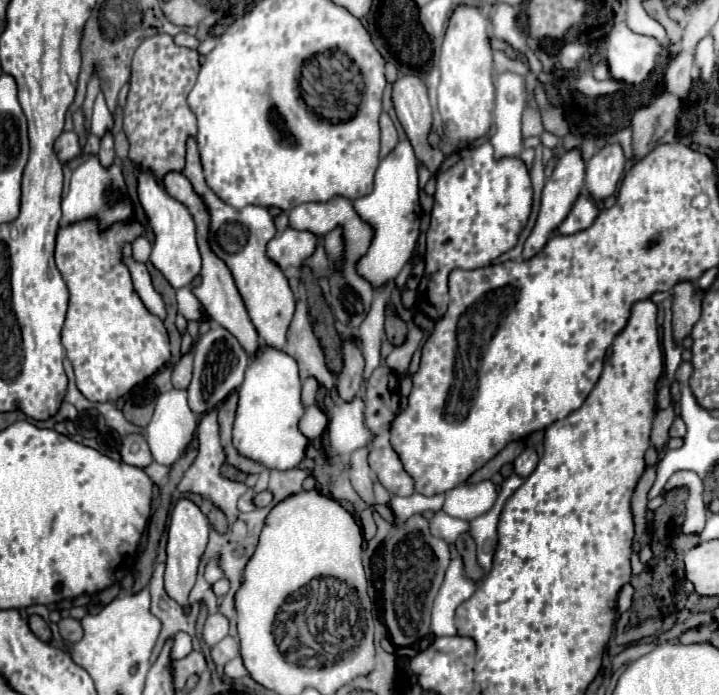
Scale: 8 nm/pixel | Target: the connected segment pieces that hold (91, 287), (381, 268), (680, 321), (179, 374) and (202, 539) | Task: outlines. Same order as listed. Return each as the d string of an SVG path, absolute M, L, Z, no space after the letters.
M83 221L57 233L55 263L71 293L61 339L79 391L95 403L117 401L171 357L163 321L145 309L121 263L123 243L135 241L139 235L143 235L143 227L137 221L113 225L109 231L99 231L95 221Z
M407 139L399 141L397 147L385 159L381 159L375 171L373 191L365 197L355 199L353 205L355 211L361 215L361 219L365 219L375 229L369 251L357 263L357 273L365 277L371 285L379 287L399 275L403 265L409 261L419 237L421 209L417 187L417 157Z
M679 283L673 287L673 341L677 345L691 333L701 315L703 291L693 283Z
M193 347L185 355L181 355L179 363L173 367L173 375L171 375L173 387L187 389L189 381L191 381L191 373L193 373Z
M179 499L177 505L173 507L171 519L169 519L169 541L167 541L167 569L165 569L165 589L169 597L173 597L181 607L187 607L187 595L195 583L197 577L197 567L199 559L205 551L209 537L209 521L201 513L201 509L189 501L189 499Z

